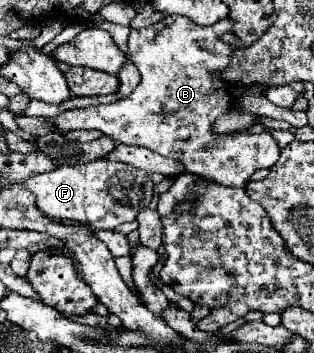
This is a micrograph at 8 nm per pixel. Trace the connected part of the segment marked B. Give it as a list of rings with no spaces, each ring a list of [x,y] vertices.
[[[164,16],[164,20],[160,20],[148,28],[130,30],[128,52],[142,76],[140,84],[134,88],[134,94],[130,94],[118,102],[112,102],[112,104],[66,110],[52,120],[56,130],[62,134],[66,134],[70,130],[82,130],[82,128],[100,130],[118,144],[144,146],[166,158],[174,158],[178,162],[182,162],[188,172],[198,174],[206,180],[214,180],[228,188],[244,188],[256,170],[274,166],[274,162],[280,156],[280,148],[268,132],[262,132],[262,134],[250,134],[250,132],[218,134],[218,132],[214,132],[216,118],[234,108],[232,92],[236,86],[230,82],[224,82],[220,78],[222,70],[228,68],[232,52],[234,52],[234,48],[222,40],[222,34],[230,32],[232,26],[234,26],[232,18],[224,18],[224,20],[216,22],[214,26],[204,28],[204,26],[194,26],[194,22],[190,22],[188,18],[182,18],[182,16]]]

